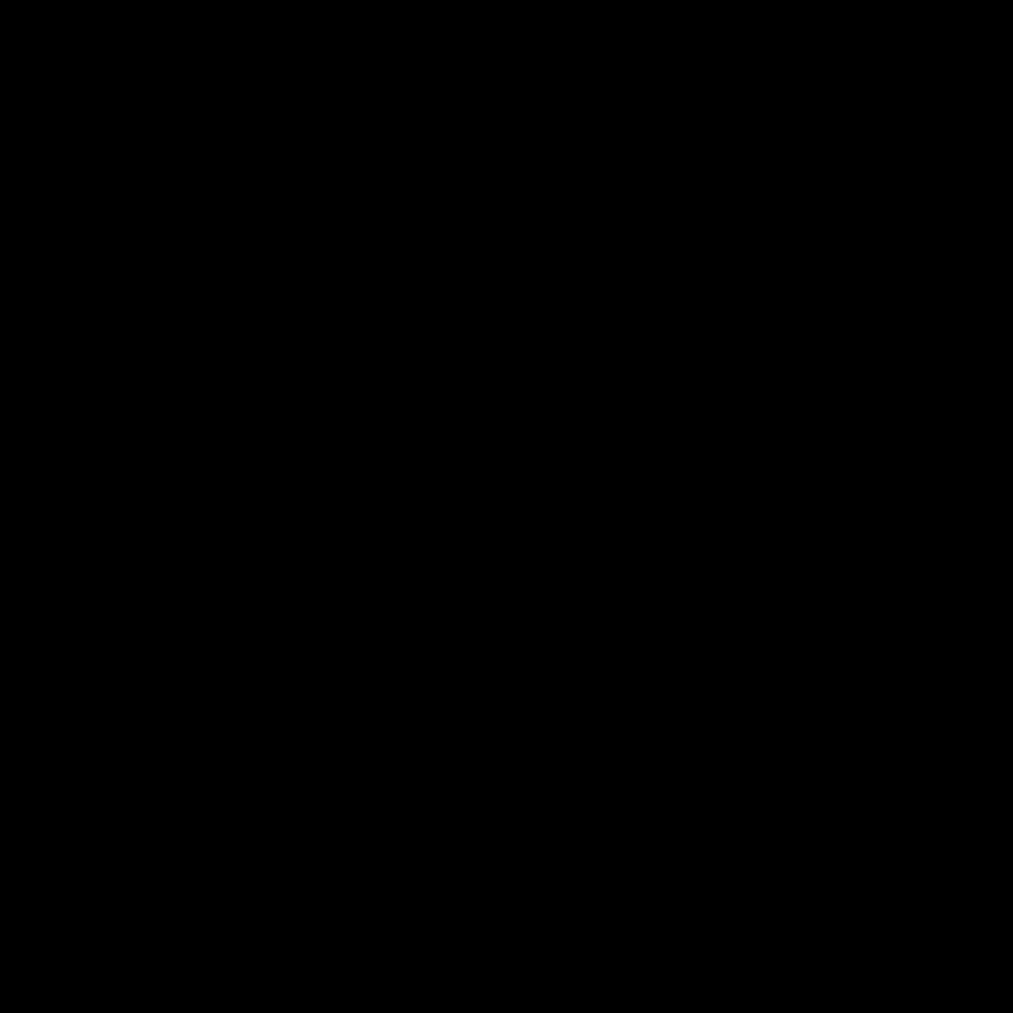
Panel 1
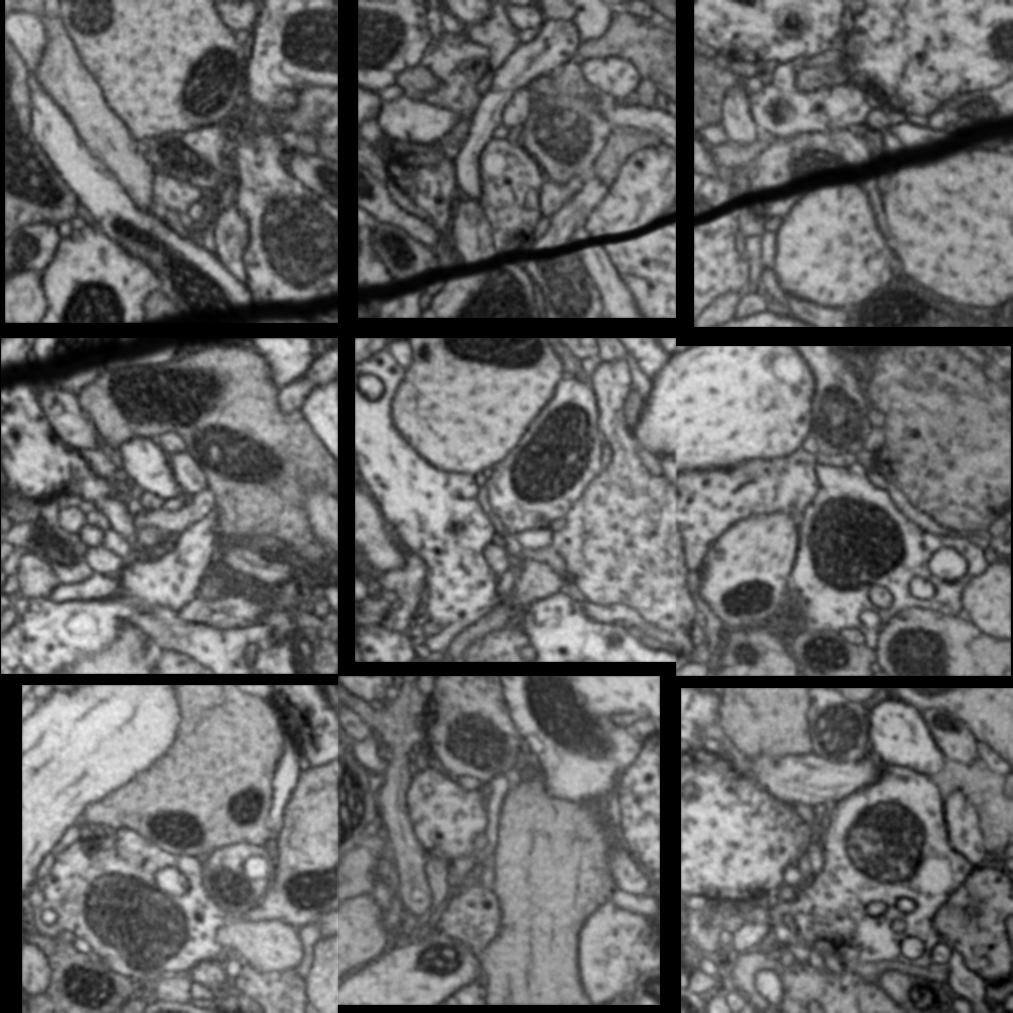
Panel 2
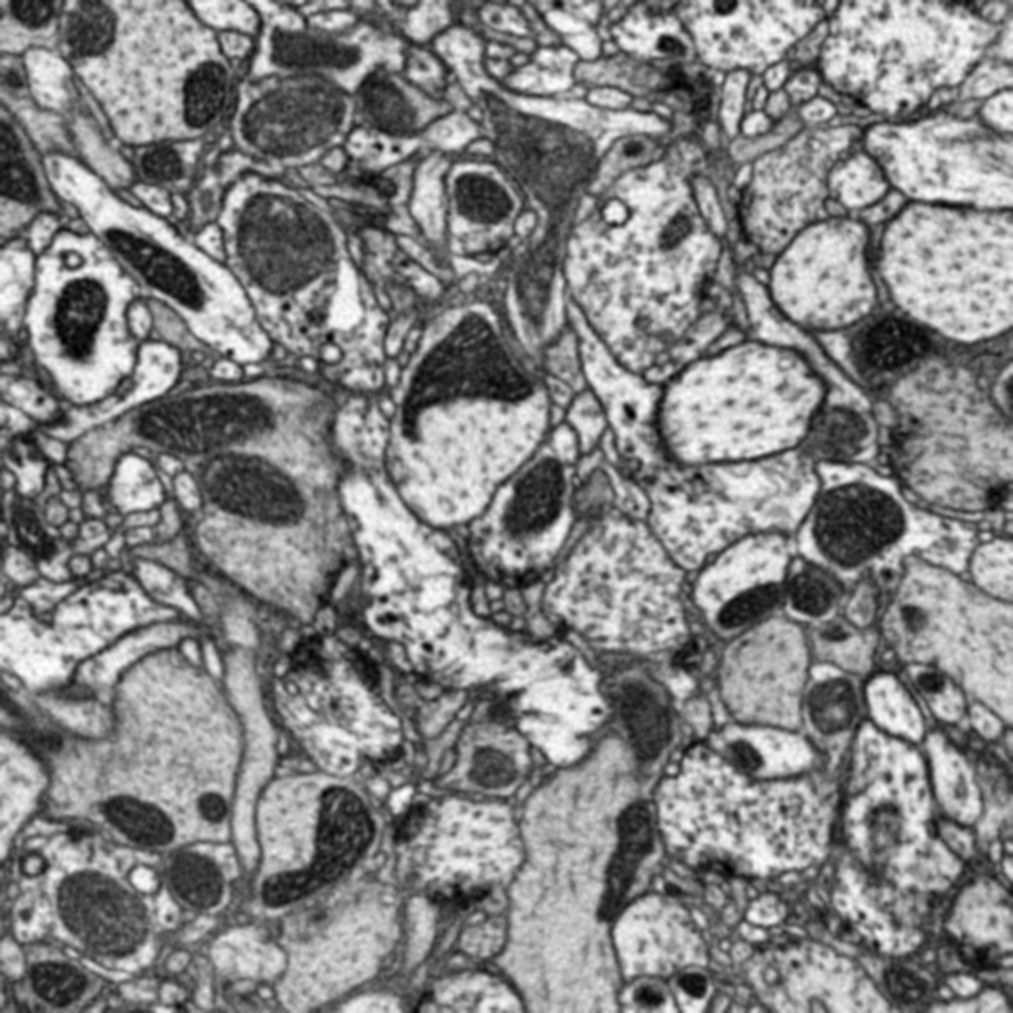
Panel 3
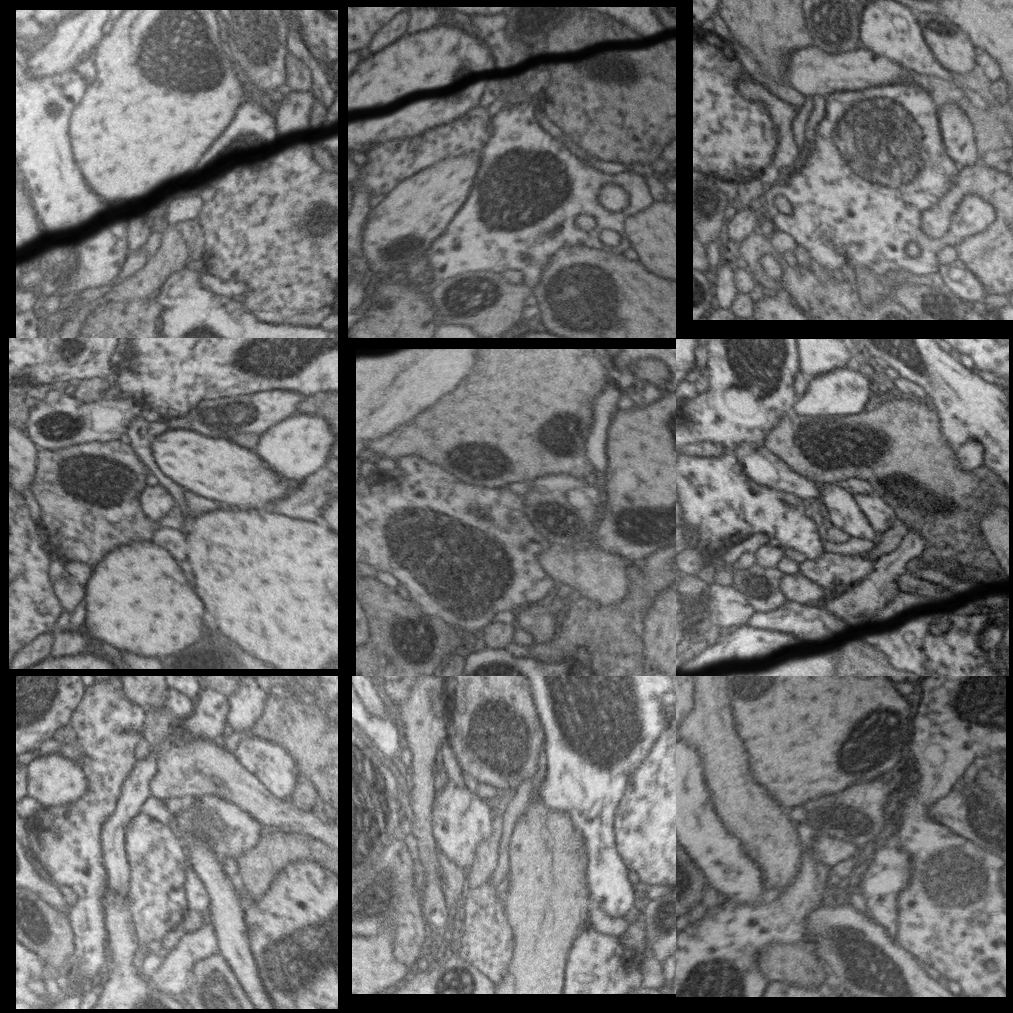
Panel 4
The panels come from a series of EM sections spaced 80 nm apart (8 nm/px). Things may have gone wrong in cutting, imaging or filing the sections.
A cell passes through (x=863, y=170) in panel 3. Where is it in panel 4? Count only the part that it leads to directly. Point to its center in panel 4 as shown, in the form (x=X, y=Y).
(x=155, y=501)

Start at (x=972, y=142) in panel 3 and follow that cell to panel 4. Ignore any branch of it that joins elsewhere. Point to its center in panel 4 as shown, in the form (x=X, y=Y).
(x=223, y=470)

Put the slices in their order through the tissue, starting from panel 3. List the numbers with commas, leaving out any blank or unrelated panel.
3, 2, 4

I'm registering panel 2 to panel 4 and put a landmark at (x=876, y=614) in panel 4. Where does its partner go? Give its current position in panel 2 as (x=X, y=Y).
(x=185, y=583)

